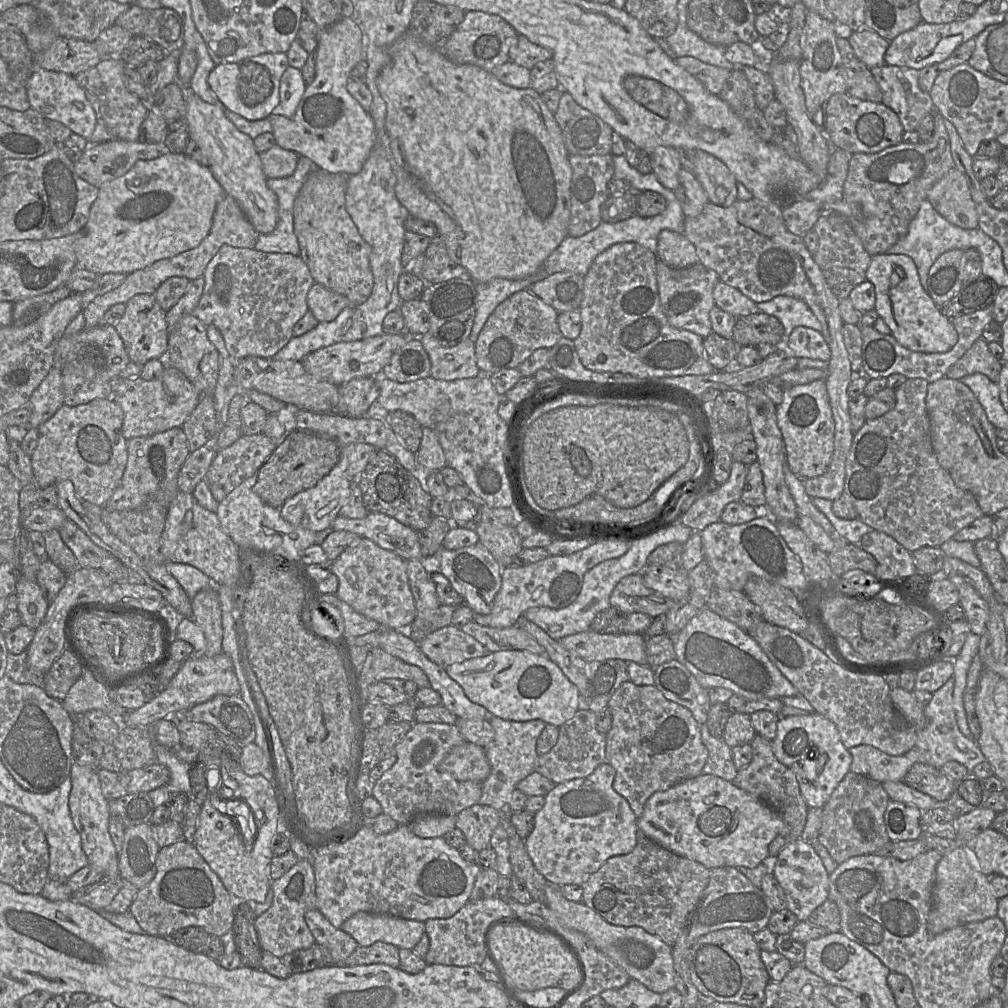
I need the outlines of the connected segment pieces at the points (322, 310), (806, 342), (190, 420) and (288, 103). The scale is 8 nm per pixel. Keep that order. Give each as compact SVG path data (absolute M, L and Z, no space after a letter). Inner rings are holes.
M316 282L307 294L307 305L318 322L332 321L344 308L355 306L346 296Z
M799 326L793 329L788 346L791 355L796 358L809 358L829 361L830 348L822 333L812 328Z
M204 394L181 426L187 438L189 452L199 449L215 435L217 423L213 395Z
M289 66L280 80L280 102L273 109L275 115L292 118L305 92L307 85L302 77L302 71Z

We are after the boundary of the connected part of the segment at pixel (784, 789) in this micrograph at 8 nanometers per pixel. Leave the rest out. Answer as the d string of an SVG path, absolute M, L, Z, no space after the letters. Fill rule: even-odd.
M756 734L750 745L752 747L752 760L748 766L738 770L732 783L780 814L783 828L769 845L768 857L776 857L787 844L801 838L809 807L801 795L794 772L775 757L772 741Z

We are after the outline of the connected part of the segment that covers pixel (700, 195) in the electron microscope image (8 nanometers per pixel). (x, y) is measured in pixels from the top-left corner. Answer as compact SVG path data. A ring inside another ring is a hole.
M681 168L678 174L679 184L673 191L685 217L699 216L709 202L706 192L693 173Z

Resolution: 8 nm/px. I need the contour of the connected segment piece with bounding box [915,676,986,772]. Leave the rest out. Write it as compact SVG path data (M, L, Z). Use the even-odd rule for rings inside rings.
M952 676L932 693L930 702L924 707L926 725L922 729L915 729L917 734L915 747L919 750L918 762L940 769L946 762L954 760L964 765L968 772L973 772L975 766L986 758L977 742L972 737L966 737L959 730L953 707L954 684L955 679Z

